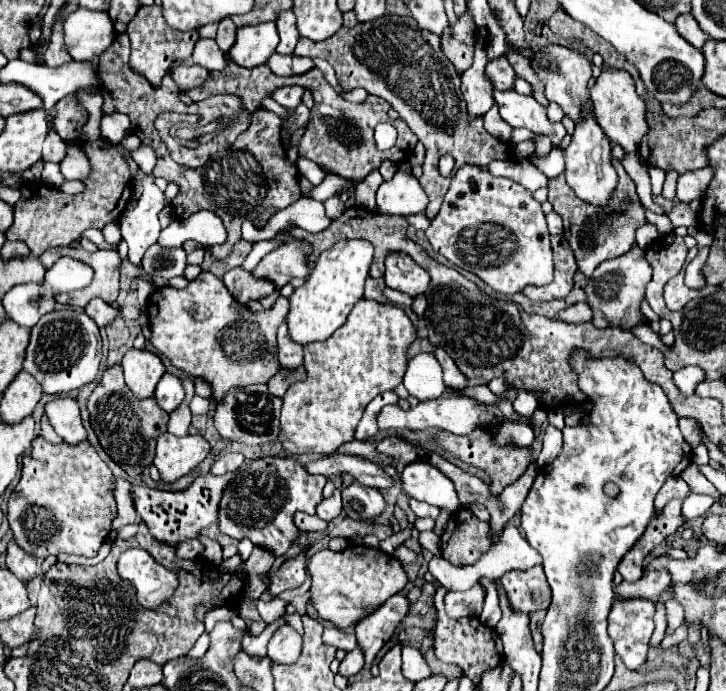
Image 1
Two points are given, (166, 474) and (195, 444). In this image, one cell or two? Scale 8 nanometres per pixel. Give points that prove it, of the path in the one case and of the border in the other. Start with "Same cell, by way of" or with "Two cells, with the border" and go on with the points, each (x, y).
Same cell, by way of (164, 466)

